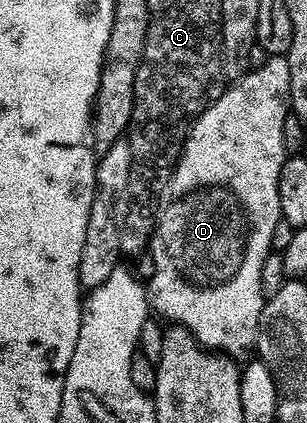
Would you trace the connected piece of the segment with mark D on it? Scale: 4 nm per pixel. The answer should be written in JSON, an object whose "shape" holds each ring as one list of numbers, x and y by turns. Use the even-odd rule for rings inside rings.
{"shape":[[272,54,260,67,247,72,246,75,234,80,224,90,223,96,212,103,205,113,197,119,191,131,187,134,187,142,183,144,183,154,180,155,171,180,167,183,165,198,162,200,163,212,157,215,157,234,151,238,149,257,155,261,155,272,149,282,149,303,152,308,160,311,160,316,175,317,185,327,189,328,192,335,204,344,215,349,231,349,236,343,239,347,250,348,255,342,255,333,259,329,259,314,265,302,261,291,261,265,264,264,268,252,272,250,270,237,273,227,281,219,279,213,279,194,277,193,277,177,281,177,281,165,288,158,289,152,285,149,281,129,285,126,285,117,289,114,291,101,291,78,289,77,289,61,286,54]]}

